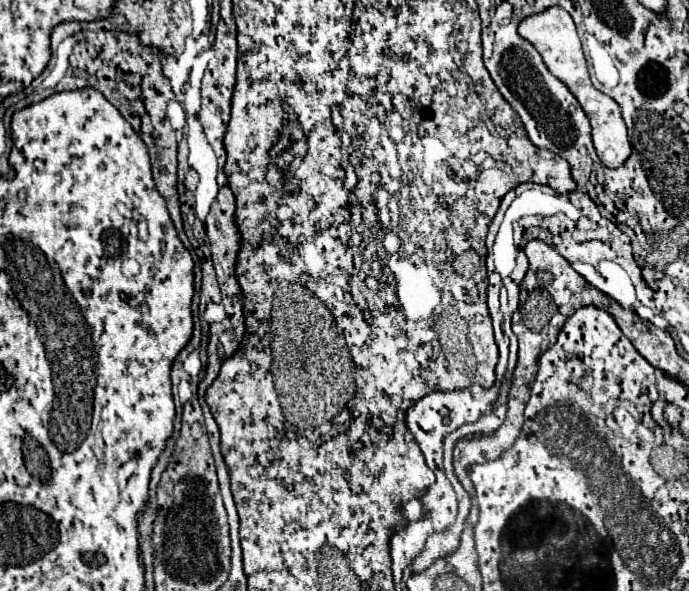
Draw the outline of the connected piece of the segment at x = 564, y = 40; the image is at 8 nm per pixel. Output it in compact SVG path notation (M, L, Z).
M552 6L550 10L546 10L546 14L534 14L526 20L522 20L520 34L528 42L534 44L534 48L542 54L548 70L554 72L554 76L558 80L562 80L570 88L570 92L576 96L576 100L580 102L582 110L590 118L594 148L596 148L602 164L606 164L608 168L622 166L632 150L630 150L630 140L628 140L628 134L626 134L626 124L624 124L620 106L614 98L602 94L590 82L590 74L588 74L588 66L586 66L586 60L584 60L584 54L582 54L580 38L576 34L576 26L574 26L570 14L566 10L562 10L560 6Z

